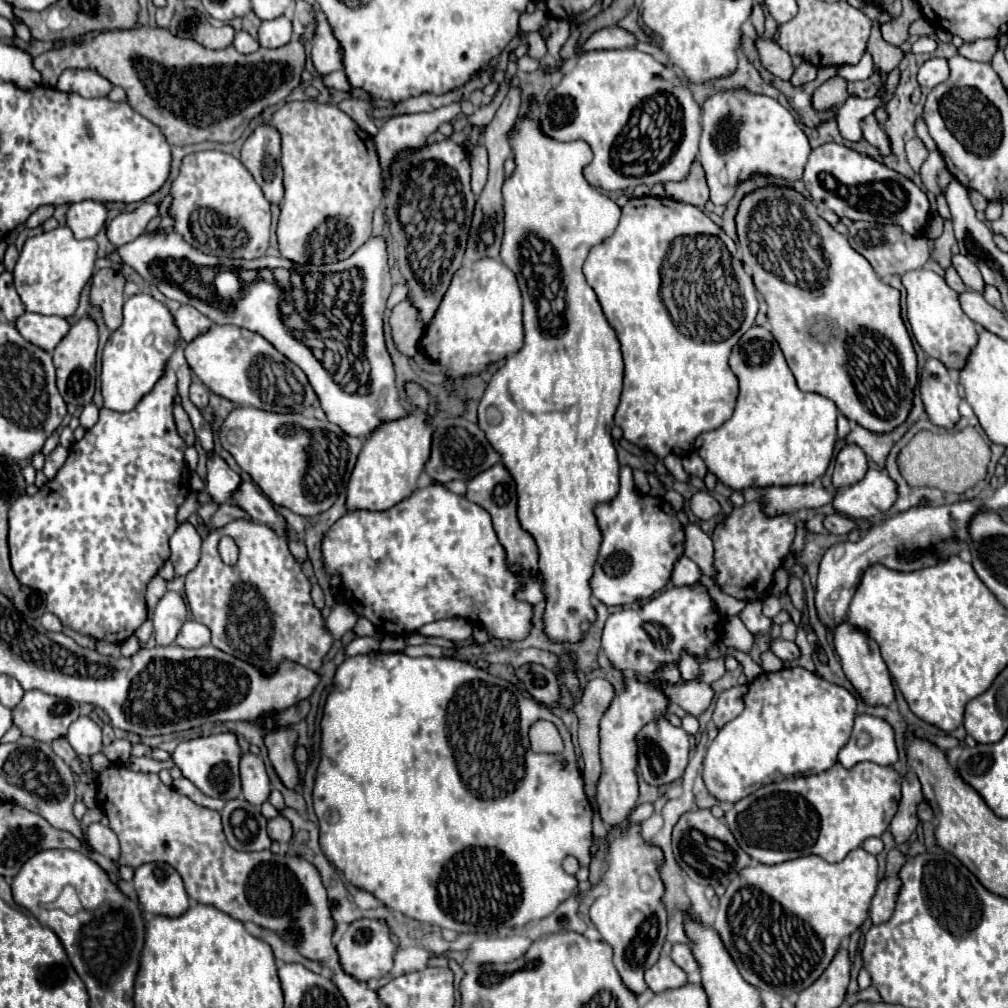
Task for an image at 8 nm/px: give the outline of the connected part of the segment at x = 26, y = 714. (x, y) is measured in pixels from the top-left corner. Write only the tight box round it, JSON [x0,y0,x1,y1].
[13,690,79,744]

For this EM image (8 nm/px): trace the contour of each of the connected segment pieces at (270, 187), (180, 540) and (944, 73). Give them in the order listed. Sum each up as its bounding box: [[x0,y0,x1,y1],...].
[[241,122,283,204],[171,522,201,576],[917,58,949,88]]

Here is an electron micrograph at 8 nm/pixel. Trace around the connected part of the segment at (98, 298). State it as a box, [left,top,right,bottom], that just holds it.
[91,268,125,330]

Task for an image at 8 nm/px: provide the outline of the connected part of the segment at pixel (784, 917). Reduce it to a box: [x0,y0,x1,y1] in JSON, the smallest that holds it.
[713,848,877,998]

